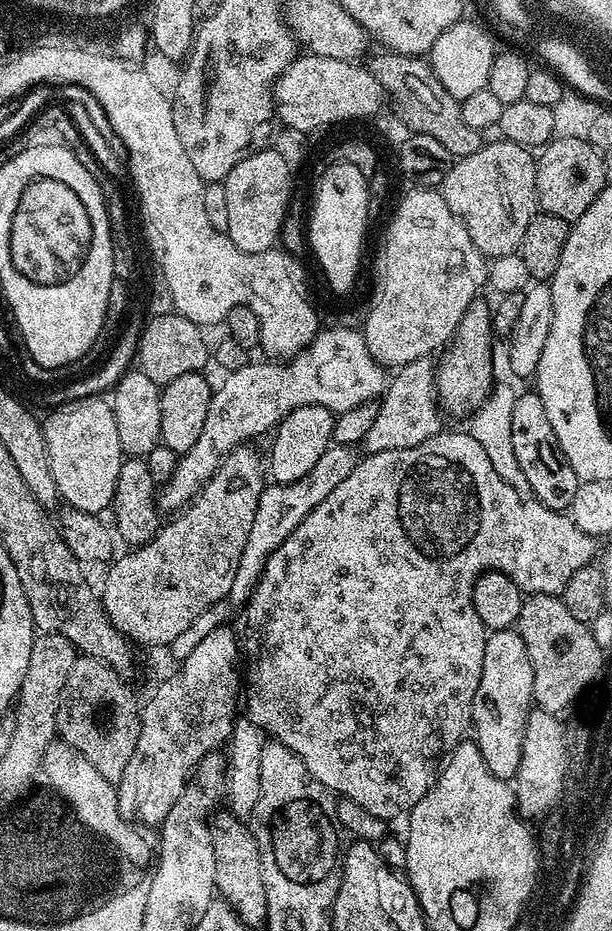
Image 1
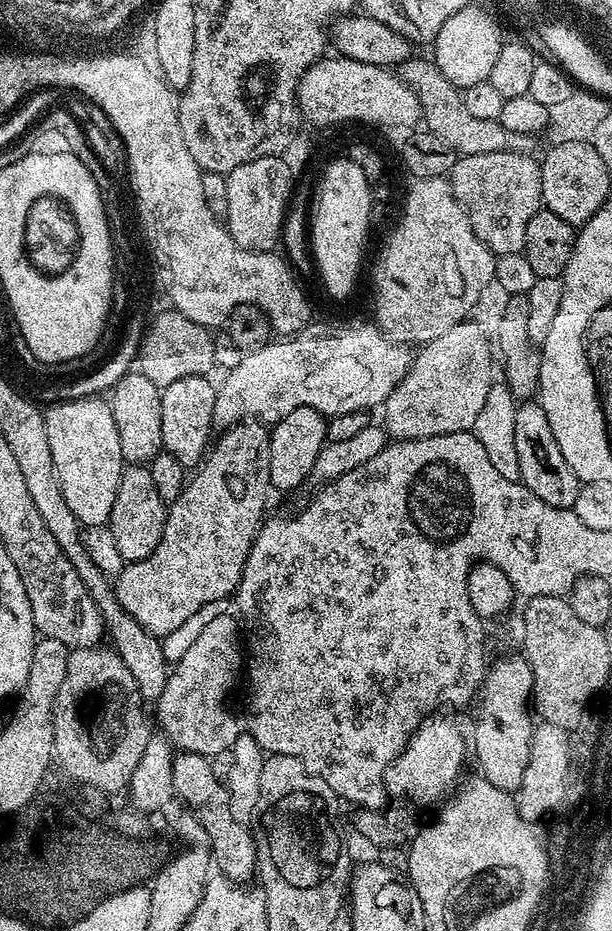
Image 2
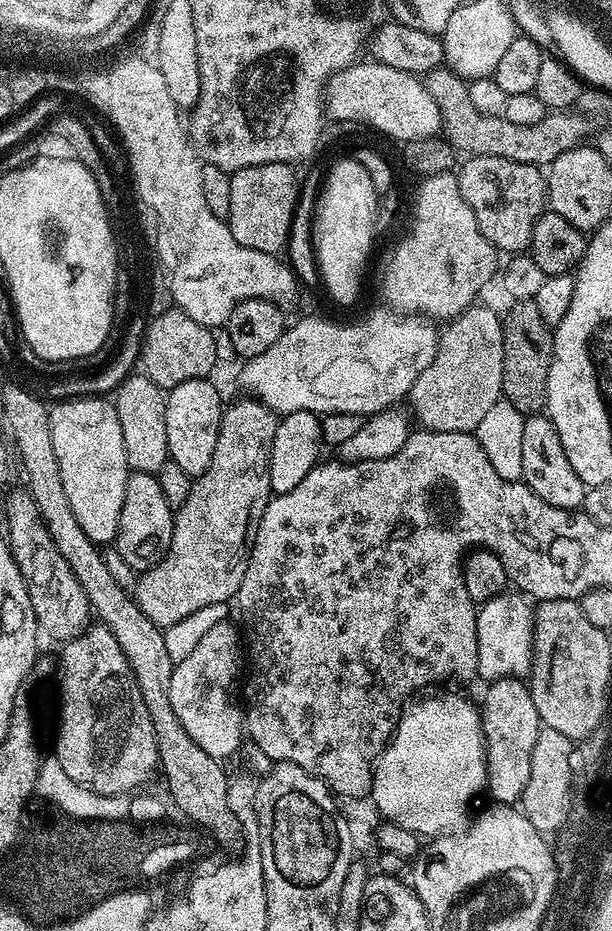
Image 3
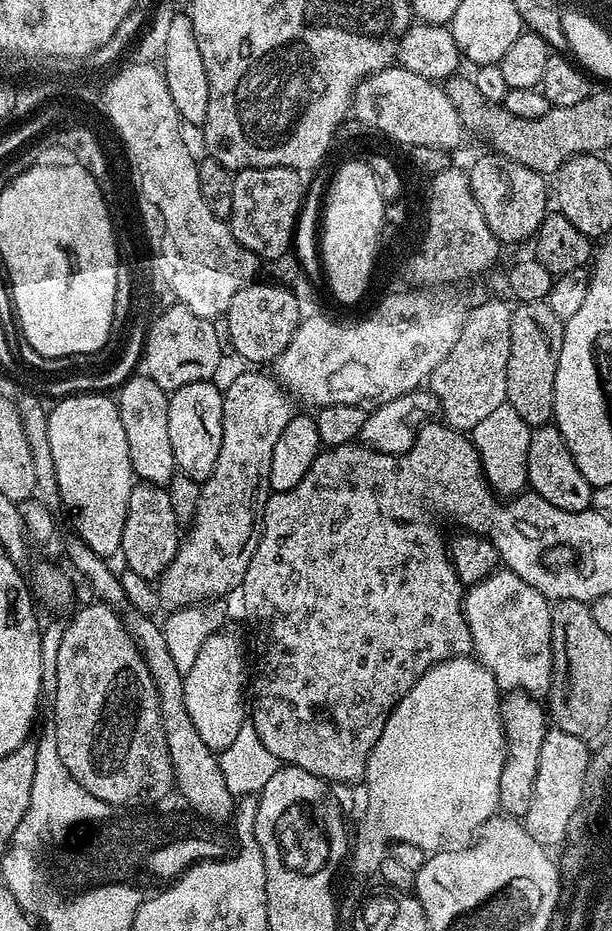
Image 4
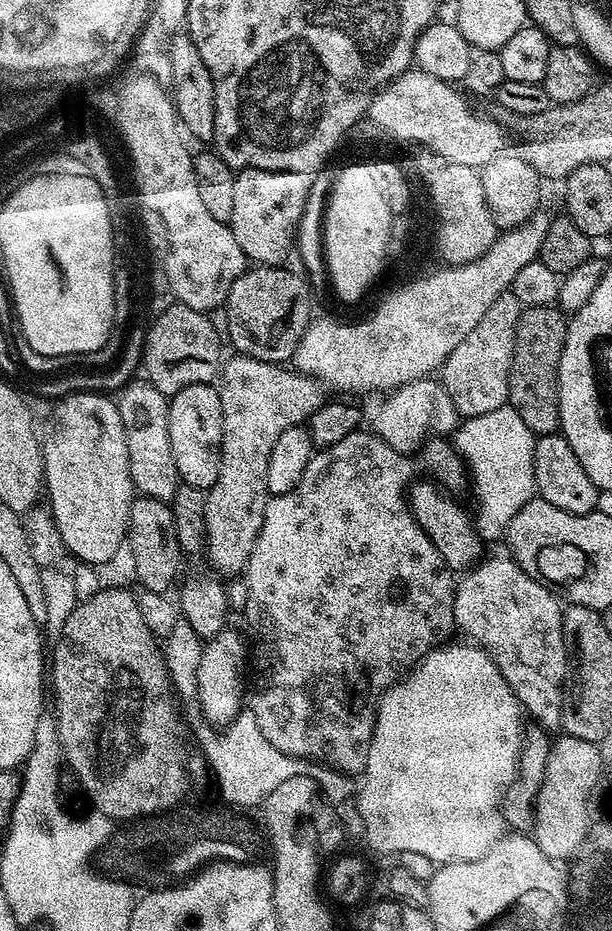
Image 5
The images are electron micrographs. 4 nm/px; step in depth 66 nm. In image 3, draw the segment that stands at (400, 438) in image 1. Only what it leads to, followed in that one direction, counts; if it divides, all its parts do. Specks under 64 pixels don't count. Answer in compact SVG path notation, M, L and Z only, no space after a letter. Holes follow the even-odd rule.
M473 306L460 313L443 329L440 346L434 354L434 362L418 374L418 382L414 382L408 393L407 403L412 403L411 415L421 429L429 432L471 432L475 433L478 422L494 406L494 402L502 399L502 362L504 361L504 322L501 313L492 308Z

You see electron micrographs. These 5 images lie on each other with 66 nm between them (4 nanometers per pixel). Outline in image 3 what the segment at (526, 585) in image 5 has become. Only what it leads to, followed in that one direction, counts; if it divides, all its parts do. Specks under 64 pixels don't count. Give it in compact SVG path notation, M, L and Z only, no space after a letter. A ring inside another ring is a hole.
M503 590L497 593L496 596L490 597L489 600L481 603L479 605L477 614L476 614L476 629L478 630L478 666L476 667L477 673L482 677L485 676L485 681L491 682L494 680L501 680L507 676L515 676L517 678L524 678L533 671L534 668L534 641L536 639L536 618L534 615L533 605L530 603L529 597L521 594L516 590Z

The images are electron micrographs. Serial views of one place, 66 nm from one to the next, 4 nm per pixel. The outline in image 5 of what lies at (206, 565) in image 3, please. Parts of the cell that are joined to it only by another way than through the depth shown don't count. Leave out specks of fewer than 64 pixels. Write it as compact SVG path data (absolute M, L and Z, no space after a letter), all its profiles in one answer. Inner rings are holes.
M239 354L233 357L229 364L227 361L223 365L218 377L222 402L222 458L218 482L214 482L214 486L206 492L206 557L208 556L209 562L217 568L213 568L217 573L225 577L228 575L228 578L235 577L248 567L250 550L254 550L258 530L262 530L262 518L266 514L270 495L266 482L266 466L270 466L274 442L278 442L282 430L301 427L312 417L314 410L318 410L326 402L325 385L313 376L306 376L303 372L297 372L284 364L271 364Z

